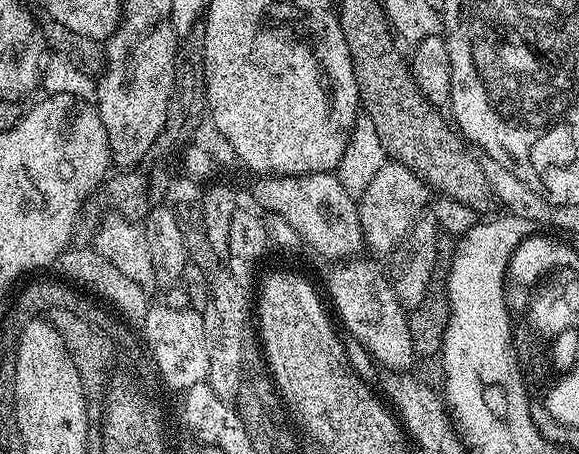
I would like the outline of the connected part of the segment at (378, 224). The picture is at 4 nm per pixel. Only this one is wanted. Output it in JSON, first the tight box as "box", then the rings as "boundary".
{"box":[357,162,431,253],"boundary":[[[387,162],[376,170],[376,178],[368,182],[368,190],[357,197],[360,226],[363,230],[365,247],[374,252],[393,253],[409,234],[414,221],[427,207],[431,199],[431,189],[408,165]]]}

